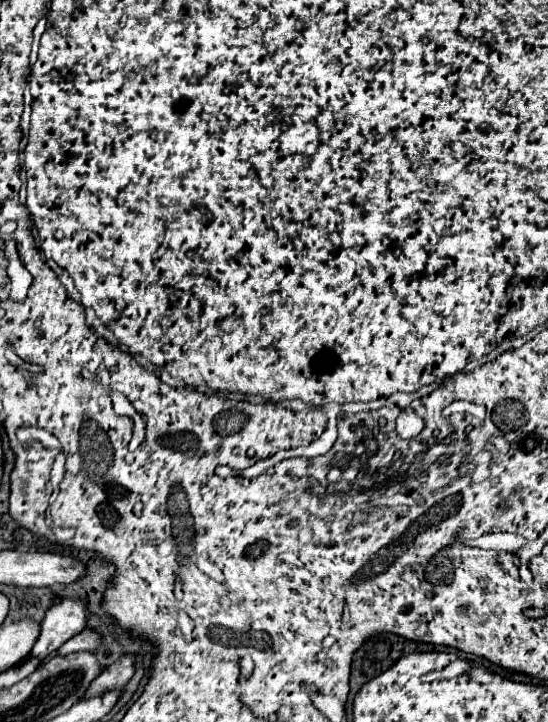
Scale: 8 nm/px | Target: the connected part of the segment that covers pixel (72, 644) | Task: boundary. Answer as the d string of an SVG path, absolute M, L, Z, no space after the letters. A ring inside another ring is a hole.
M84 629L82 633L78 633L70 641L66 641L58 649L58 655L66 655L66 653L74 653L74 651L94 651L100 645L102 645L102 635L94 629Z

